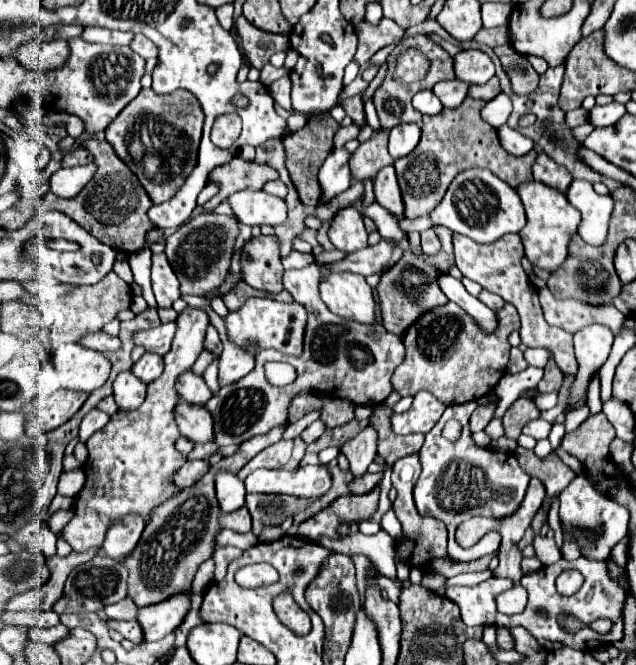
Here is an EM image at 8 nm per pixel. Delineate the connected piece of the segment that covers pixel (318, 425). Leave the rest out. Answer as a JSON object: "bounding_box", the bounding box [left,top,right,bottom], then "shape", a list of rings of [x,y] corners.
{"bounding_box":[301,419,325,443],"shape":[[[317,419],[317,421],[313,421],[313,423],[301,433],[301,437],[303,437],[303,441],[313,443],[323,431],[325,431],[325,423],[323,423],[323,419]]]}

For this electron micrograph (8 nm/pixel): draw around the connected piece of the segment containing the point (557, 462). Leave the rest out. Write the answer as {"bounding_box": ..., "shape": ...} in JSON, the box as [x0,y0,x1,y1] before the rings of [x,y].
{"bounding_box":[515,447,577,497],"shape":[[[517,447],[515,455],[517,455],[517,461],[523,467],[523,471],[527,471],[531,477],[537,477],[539,481],[543,481],[549,497],[559,495],[577,475],[555,453],[547,455],[547,459],[539,459],[531,449]]]}

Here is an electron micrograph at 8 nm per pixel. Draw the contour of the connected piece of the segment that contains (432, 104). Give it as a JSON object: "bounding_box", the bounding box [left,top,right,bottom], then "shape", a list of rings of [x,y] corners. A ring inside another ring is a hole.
{"bounding_box":[413,89,443,115],"shape":[[[423,89],[413,97],[413,107],[417,111],[421,111],[421,113],[427,113],[427,115],[437,115],[443,109],[437,95],[433,91],[429,91],[429,89]]]}

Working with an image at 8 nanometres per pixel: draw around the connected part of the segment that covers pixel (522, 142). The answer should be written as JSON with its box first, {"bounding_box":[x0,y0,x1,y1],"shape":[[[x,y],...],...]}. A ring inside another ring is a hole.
{"bounding_box":[497,125,534,156],"shape":[[[502,125],[497,129],[502,147],[510,154],[523,156],[534,148],[534,142],[508,125]]]}

